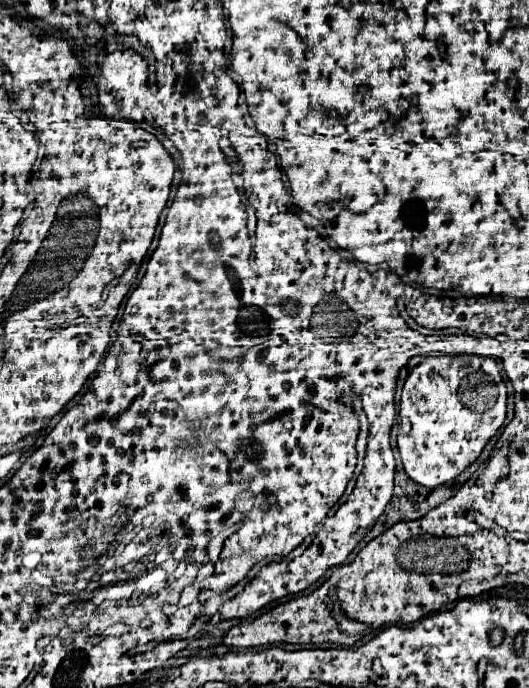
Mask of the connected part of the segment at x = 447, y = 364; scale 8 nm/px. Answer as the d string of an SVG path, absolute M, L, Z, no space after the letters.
M428 356L406 378L398 414L398 452L410 480L438 488L464 472L498 432L506 418L506 384L498 364L486 356Z

